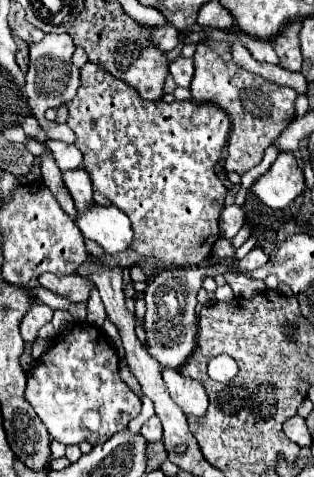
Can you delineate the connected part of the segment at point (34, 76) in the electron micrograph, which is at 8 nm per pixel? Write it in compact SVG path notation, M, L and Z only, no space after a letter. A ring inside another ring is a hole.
M46 34L42 42L30 46L30 62L28 62L28 74L26 74L26 94L30 98L34 116L38 118L38 122L46 132L48 139L61 140L68 144L76 142L76 136L72 129L66 124L58 125L46 120L44 112L48 108L60 106L62 102L76 96L81 81L79 69L71 61L74 48L76 46L74 46L74 42L72 42L72 38L68 34ZM46 70L48 70L48 76L46 76Z

